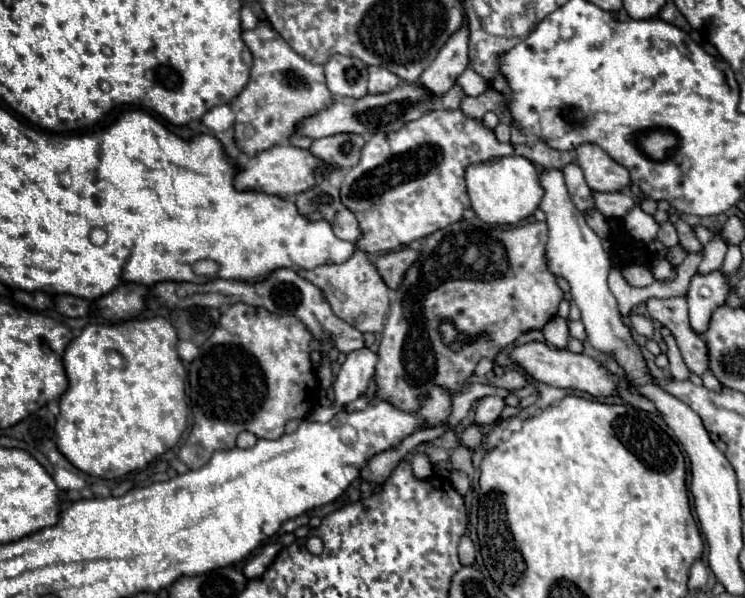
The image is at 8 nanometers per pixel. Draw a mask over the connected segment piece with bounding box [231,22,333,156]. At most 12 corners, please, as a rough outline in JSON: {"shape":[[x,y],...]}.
{"shape":[[263,22],[243,32],[251,78],[231,102],[255,156],[333,104],[323,66]]}

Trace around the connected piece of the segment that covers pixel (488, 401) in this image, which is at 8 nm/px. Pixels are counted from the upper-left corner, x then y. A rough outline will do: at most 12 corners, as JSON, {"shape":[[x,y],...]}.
{"shape":[[499,396],[479,400],[477,424],[493,424],[505,408]]}

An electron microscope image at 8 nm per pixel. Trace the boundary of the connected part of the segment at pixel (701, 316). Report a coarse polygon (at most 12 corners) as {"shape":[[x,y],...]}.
{"shape":[[721,270],[695,274],[689,284],[689,324],[705,332],[725,304],[729,282]]}

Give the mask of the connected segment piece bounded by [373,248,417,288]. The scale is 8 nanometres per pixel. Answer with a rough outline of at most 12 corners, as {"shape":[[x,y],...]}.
{"shape":[[411,248],[381,254],[375,264],[389,288],[397,288],[417,252]]}

